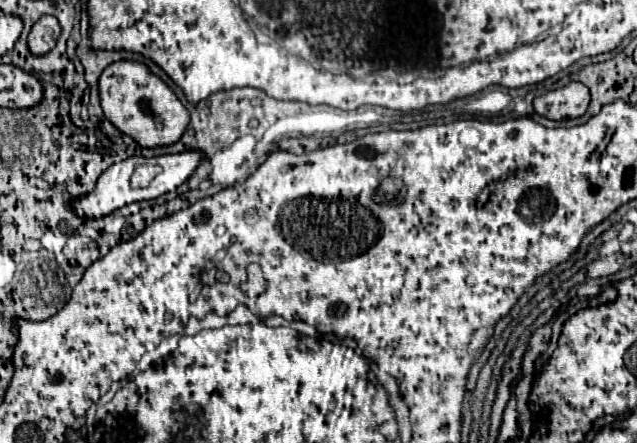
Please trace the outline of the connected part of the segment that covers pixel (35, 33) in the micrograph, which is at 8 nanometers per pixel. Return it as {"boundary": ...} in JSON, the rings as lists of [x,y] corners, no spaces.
{"boundary":[[[41,16],[27,38],[27,46],[29,52],[35,56],[45,56],[49,50],[53,50],[56,46],[57,39],[59,38],[59,22],[53,16]]]}

